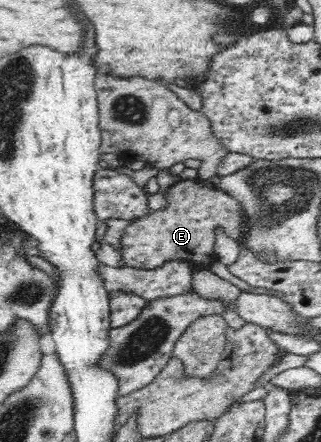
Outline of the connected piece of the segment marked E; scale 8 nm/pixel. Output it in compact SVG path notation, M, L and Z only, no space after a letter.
M203 179L181 180L168 191L169 205L163 211L157 211L149 217L132 220L123 231L119 240L120 253L128 267L153 270L162 267L171 261L191 262L199 274L206 274L206 268L217 260L213 251L213 240L218 228L223 228L227 236L241 245L241 239L246 233L242 206L224 190L224 187L215 188Z

